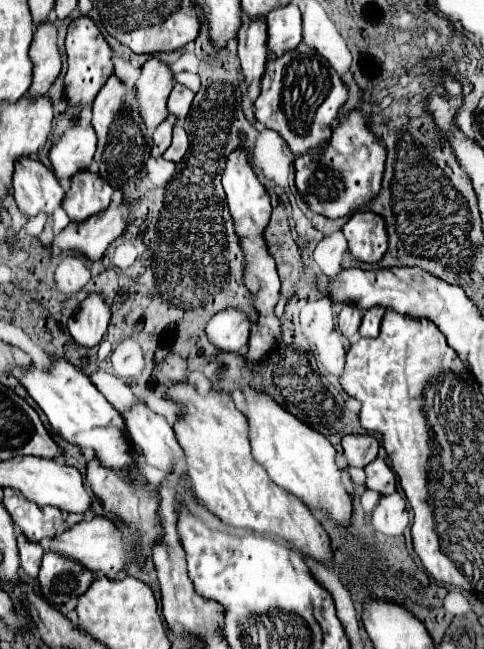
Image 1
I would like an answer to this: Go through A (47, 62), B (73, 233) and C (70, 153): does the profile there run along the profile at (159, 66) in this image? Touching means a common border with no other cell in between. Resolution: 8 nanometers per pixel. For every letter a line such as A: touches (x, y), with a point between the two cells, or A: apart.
A: apart
B: apart
C: apart

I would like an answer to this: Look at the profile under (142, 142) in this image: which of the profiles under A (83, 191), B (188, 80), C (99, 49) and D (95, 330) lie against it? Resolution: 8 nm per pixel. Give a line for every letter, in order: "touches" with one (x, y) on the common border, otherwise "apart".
A: touches (107, 180)
B: apart
C: touches (101, 87)
D: apart

